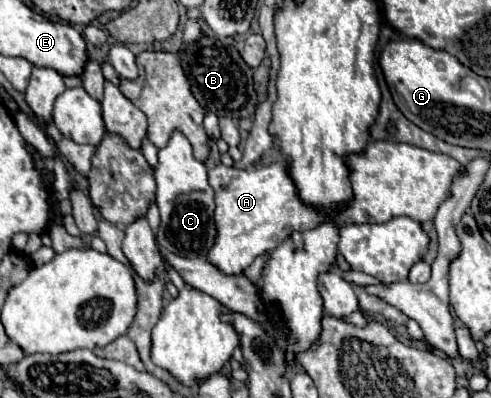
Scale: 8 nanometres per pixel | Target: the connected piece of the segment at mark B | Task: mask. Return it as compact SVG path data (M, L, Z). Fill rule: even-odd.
M200 36L180 52L180 66L190 82L194 98L204 110L234 120L250 118L254 114L258 100L252 82L252 68L240 58L236 48L222 44L212 36Z

